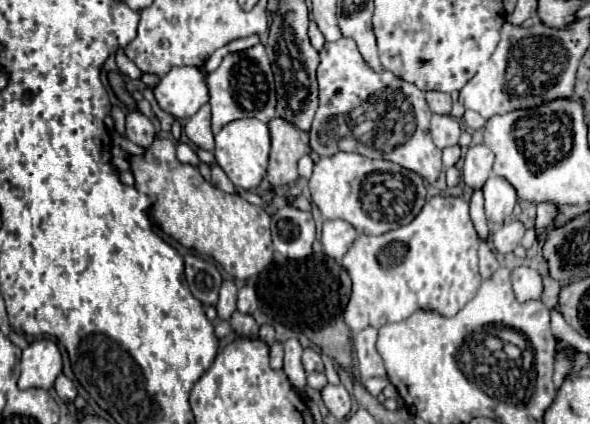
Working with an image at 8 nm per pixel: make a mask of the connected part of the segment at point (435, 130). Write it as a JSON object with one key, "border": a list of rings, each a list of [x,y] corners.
{"border":[[[433,115],[431,135],[433,135],[433,141],[439,149],[449,147],[449,145],[457,145],[459,135],[461,135],[461,125],[451,115]]]}

